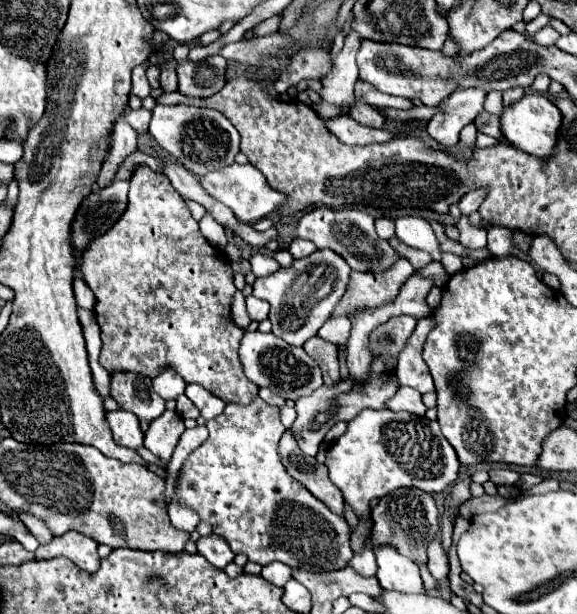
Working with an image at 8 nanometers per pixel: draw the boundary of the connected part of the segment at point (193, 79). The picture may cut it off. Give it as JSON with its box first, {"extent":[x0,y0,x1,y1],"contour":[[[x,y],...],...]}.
{"extent":[173,45,227,97],"contour":[[[177,45],[173,51],[175,59],[181,63],[177,67],[181,95],[209,97],[221,91],[221,87],[225,85],[227,61],[221,55],[215,55],[215,57],[207,57],[201,63],[189,63],[187,53],[189,53],[187,45]]]}

